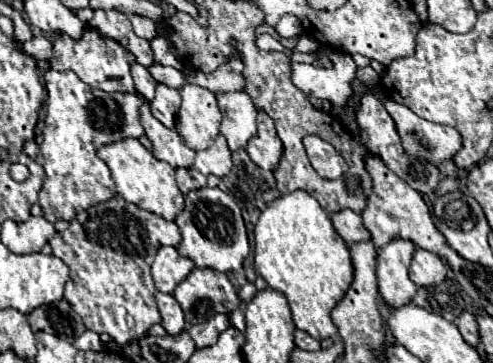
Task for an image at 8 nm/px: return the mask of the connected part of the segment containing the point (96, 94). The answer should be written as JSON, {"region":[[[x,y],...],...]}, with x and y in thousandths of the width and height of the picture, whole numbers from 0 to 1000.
{"region":[[[99,190],[87,218],[95,245],[95,322],[75,449],[91,466],[91,499],[79,526],[79,565],[87,570],[87,598],[103,614],[120,603],[148,609],[160,576],[233,543],[233,504],[221,460],[197,433],[197,410],[241,383],[282,383],[294,372],[282,333],[286,273],[270,256],[225,262],[176,240],[148,196]]]}

